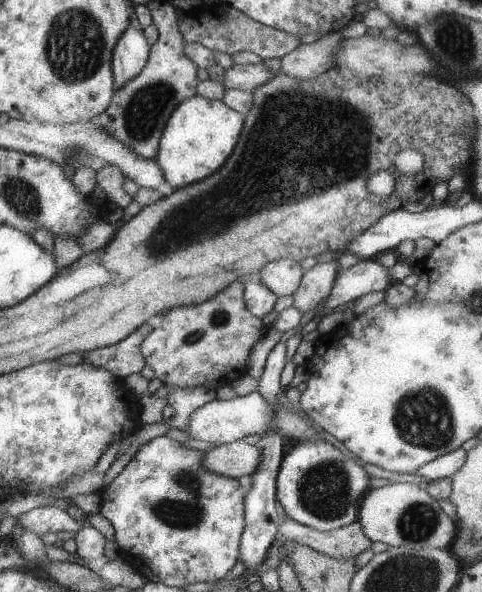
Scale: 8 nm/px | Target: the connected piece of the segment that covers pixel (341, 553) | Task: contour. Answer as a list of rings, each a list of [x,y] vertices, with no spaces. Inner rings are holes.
[[[287,515],[278,518],[278,534],[287,541],[297,542],[325,554],[329,558],[355,558],[371,548],[372,540],[355,519],[351,524],[329,532],[319,532],[297,524]]]

